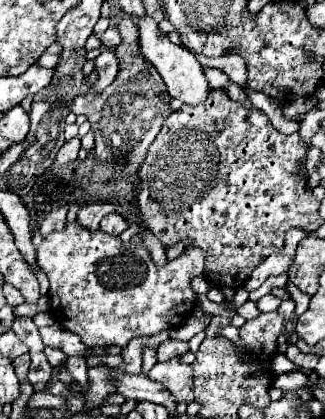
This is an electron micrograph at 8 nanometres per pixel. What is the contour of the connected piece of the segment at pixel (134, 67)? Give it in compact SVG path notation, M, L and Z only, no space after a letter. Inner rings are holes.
M125 17L117 29L123 37L123 43L117 47L115 55L117 55L123 71L119 71L115 83L111 87L107 87L107 91L103 95L75 97L73 103L69 105L69 109L75 115L87 115L91 129L95 131L97 159L121 161L125 155L127 169L133 175L139 169L139 165L143 163L143 159L147 155L147 147L153 143L163 121L171 113L171 107L169 107L171 97L167 95L165 83L163 83L161 75L155 71L155 67L139 55L135 23L131 23L131 19Z

